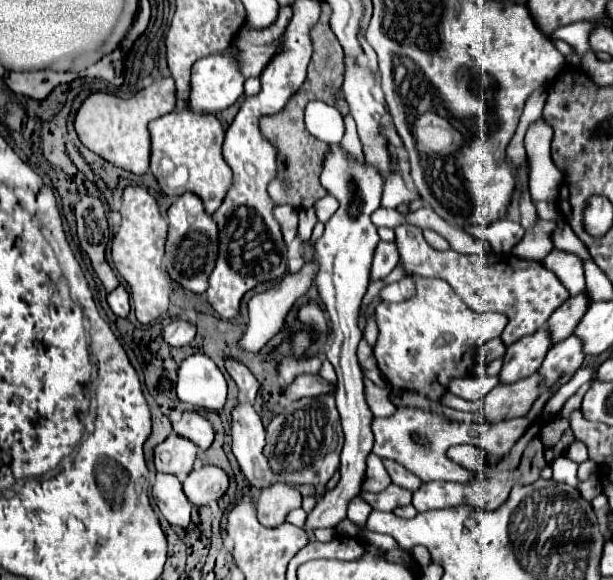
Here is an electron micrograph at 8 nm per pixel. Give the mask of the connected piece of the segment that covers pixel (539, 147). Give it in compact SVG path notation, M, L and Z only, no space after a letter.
M544 117L534 121L526 133L526 151L530 159L530 195L532 201L554 203L562 187L562 173L550 157L552 127Z

